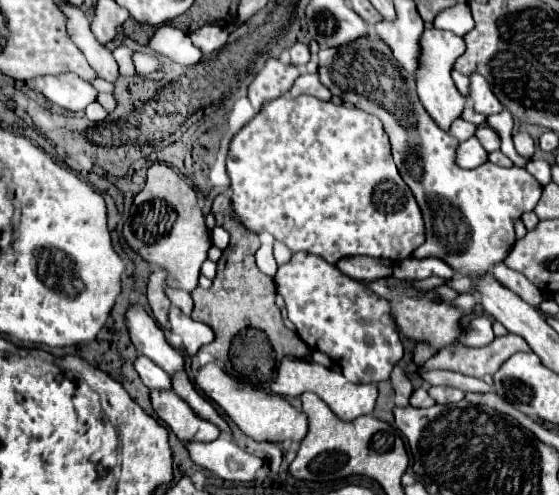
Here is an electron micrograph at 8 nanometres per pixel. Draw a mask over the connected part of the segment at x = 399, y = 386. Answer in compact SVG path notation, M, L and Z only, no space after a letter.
M394 366L394 372L390 374L390 382L392 382L394 392L396 392L396 406L408 406L414 388L400 366Z

